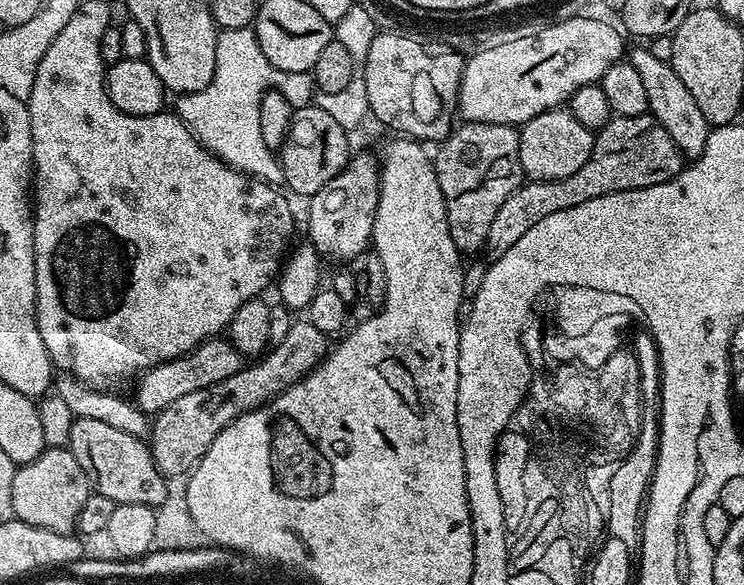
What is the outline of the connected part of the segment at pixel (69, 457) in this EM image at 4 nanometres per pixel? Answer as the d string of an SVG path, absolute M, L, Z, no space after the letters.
M45 447L44 453L34 462L17 467L14 474L14 494L12 495L12 514L15 519L30 526L45 530L71 533L76 527L78 510L90 495L90 485L78 458L67 447Z

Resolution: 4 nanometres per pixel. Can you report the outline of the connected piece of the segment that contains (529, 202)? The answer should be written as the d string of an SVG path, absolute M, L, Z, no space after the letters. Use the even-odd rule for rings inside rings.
M645 114L642 116L617 116L613 115L612 119L606 122L606 126L604 128L599 129L595 133L594 139L592 141L592 153L590 154L590 158L586 158L586 166L582 166L582 170L577 170L575 174L570 174L570 178L562 178L561 180L528 180L527 182L520 185L518 190L514 190L514 194L510 194L510 198L506 198L506 202L502 202L502 206L498 206L498 214L494 214L494 222L490 222L490 234L488 235L486 241L486 252L489 252L489 257L495 258L501 256L502 254L506 254L506 250L510 250L510 246L514 246L514 242L518 242L518 238L522 238L522 234L526 234L526 230L530 230L530 226L535 226L537 222L542 222L542 218L546 218L546 214L554 214L558 210L570 210L570 206L582 206L582 202L590 202L590 198L602 198L602 194L614 194L615 192L621 192L622 190L638 190L639 188L645 188L646 186L658 186L662 182L666 182L667 180L673 180L677 174L680 173L682 167L682 155L678 146L675 145L675 142L670 135L667 134L666 130L662 125L653 117L651 114Z

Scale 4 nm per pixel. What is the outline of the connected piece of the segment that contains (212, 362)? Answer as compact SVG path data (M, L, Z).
M219 339L203 340L197 348L182 354L173 360L162 362L158 366L149 368L135 381L136 396L134 402L144 412L157 414L163 408L170 406L175 399L186 394L194 394L194 390L202 390L206 386L214 386L234 374L238 374L245 367L245 357L235 350L220 352Z

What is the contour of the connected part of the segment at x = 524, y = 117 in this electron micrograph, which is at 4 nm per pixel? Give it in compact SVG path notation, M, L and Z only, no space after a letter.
M577 14L568 19L557 19L557 24L540 28L533 36L501 39L492 47L483 48L467 57L460 83L459 115L470 124L510 124L523 126L530 118L551 108L559 108L571 101L582 86L599 84L610 66L621 63L626 56L626 36L615 23L595 20L592 16Z

